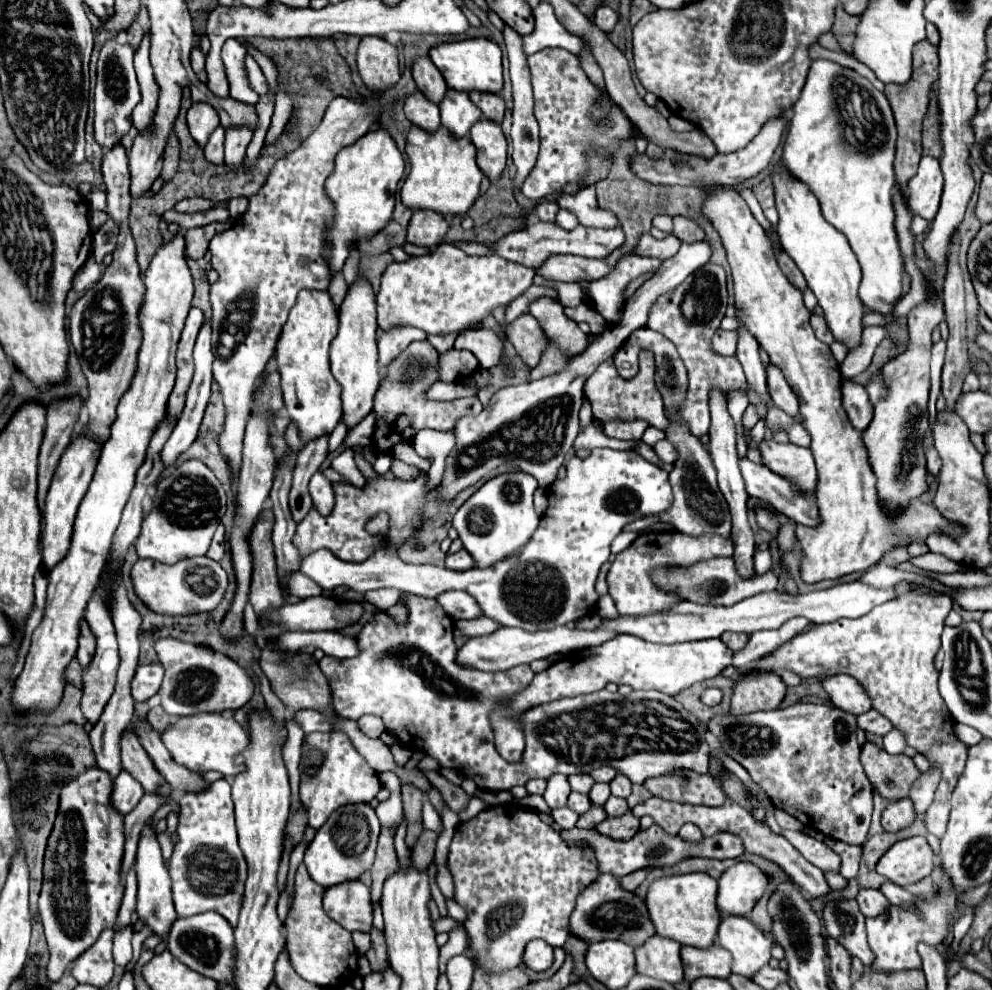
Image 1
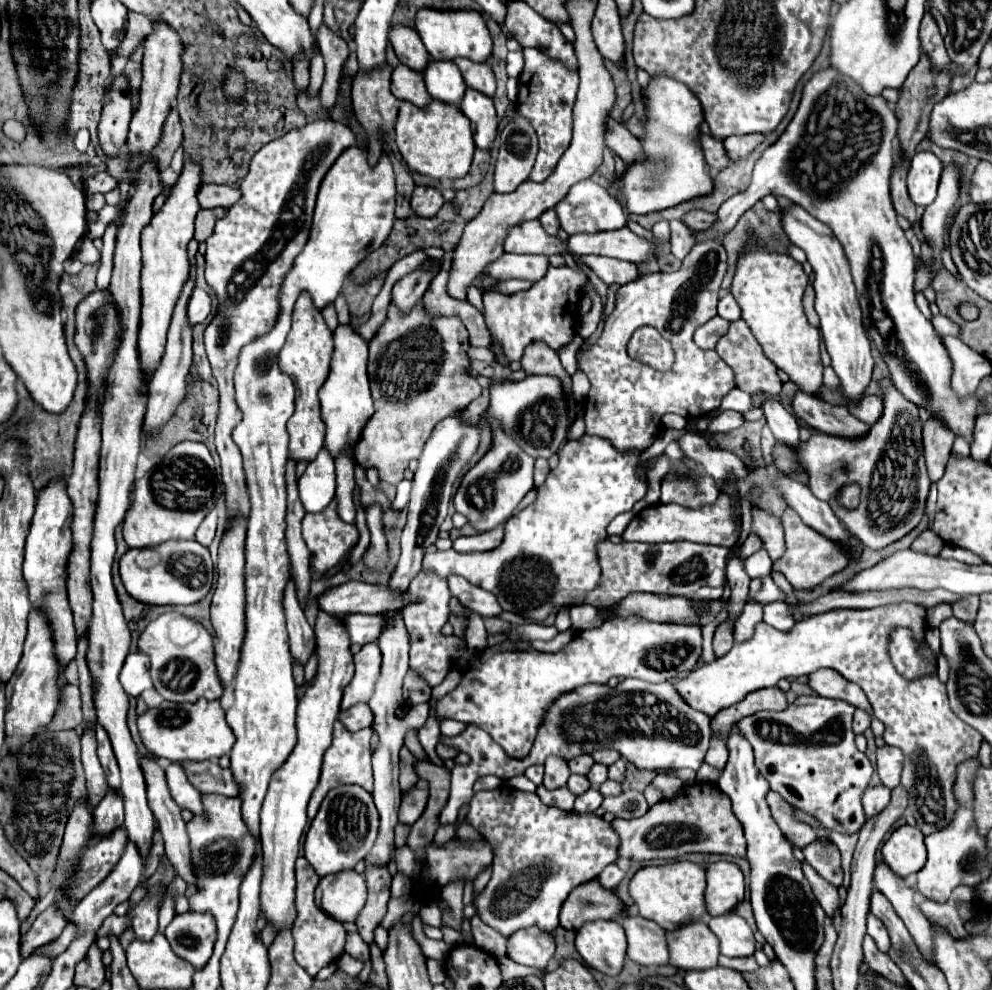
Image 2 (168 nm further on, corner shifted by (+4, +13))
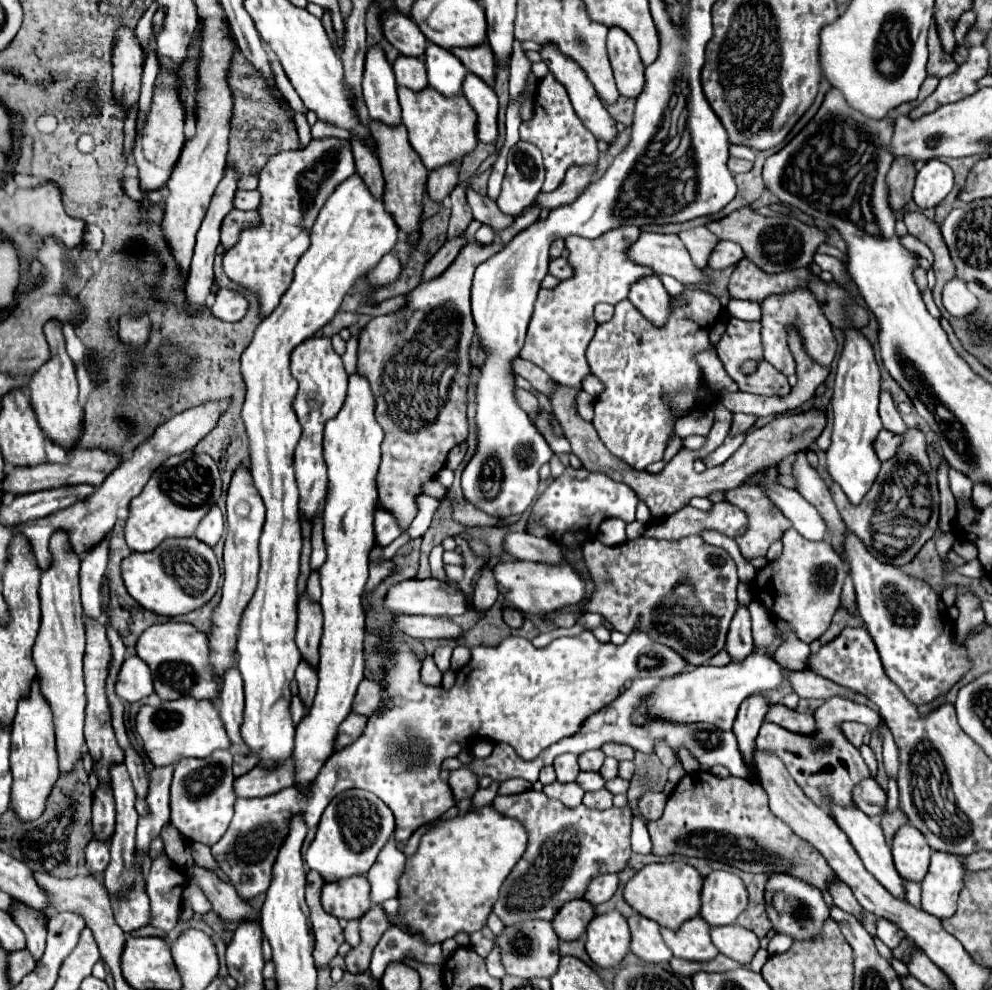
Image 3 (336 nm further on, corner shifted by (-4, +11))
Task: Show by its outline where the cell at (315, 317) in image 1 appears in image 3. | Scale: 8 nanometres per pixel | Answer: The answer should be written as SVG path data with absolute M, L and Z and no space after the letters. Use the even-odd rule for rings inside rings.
M311 336L297 344L291 352L291 374L299 382L297 398L295 398L295 412L303 426L301 440L295 448L295 472L301 502L299 508L311 520L315 512L325 506L325 492L327 492L327 464L323 460L323 426L325 420L335 416L343 406L345 392L347 392L347 372L343 368L341 356L333 350L329 336Z

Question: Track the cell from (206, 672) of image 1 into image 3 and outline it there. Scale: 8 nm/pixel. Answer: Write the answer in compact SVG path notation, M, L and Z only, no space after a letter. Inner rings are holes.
M169 620L147 628L137 640L137 656L151 668L155 692L163 700L177 700L183 696L191 696L195 700L213 700L219 694L219 682L209 662L209 636L189 622Z

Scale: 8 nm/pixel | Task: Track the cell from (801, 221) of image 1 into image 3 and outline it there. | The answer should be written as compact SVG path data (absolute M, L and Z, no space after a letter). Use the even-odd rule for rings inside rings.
M843 328L843 350L837 362L837 376L833 388L833 434L831 446L827 450L827 470L831 478L843 488L853 504L859 504L867 488L871 488L875 474L879 472L879 458L873 452L873 440L883 428L877 414L879 392L881 392L881 372L875 360L875 352L867 336L855 328Z

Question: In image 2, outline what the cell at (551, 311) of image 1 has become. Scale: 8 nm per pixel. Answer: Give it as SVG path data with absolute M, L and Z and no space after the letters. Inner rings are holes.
M577 334L575 336L575 342L571 342L571 346L567 348L567 350L563 350L561 354L559 354L559 358L561 358L561 364L563 364L563 368L573 376L575 372L577 372L577 360L575 360L575 350L577 350L577 346L583 342L583 338Z

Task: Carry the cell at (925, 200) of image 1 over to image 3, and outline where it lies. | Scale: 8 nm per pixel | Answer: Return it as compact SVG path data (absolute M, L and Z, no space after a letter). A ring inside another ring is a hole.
M933 158L921 166L917 172L917 182L913 190L913 200L915 204L925 210L925 208L935 208L953 188L953 170Z

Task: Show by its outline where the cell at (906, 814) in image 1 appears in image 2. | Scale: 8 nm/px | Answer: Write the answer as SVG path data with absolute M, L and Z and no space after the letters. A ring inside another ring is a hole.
M869 786L863 792L863 798L861 798L867 818L879 814L887 806L889 800L891 800L891 790L889 788L885 788L885 786Z

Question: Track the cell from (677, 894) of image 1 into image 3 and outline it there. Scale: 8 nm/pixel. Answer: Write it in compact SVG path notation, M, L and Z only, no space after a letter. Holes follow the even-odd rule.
M671 862L671 864L647 864L647 866L643 866L627 882L623 894L635 912L659 922L665 928L677 930L685 920L695 918L699 914L701 888L703 888L703 876L693 866L683 864L683 862Z

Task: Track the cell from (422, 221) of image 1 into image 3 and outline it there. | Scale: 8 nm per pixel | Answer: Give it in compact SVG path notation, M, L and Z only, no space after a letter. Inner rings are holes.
M449 164L447 168L437 168L435 172L429 172L427 180L427 194L433 202L447 202L451 190L457 184L457 166Z

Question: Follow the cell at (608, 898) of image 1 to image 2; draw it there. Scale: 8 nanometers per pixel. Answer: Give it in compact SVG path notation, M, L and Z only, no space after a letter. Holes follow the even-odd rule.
M591 880L567 896L563 910L559 912L559 926L565 930L579 930L591 920L619 920L621 910L623 906L615 892L601 888L597 880Z

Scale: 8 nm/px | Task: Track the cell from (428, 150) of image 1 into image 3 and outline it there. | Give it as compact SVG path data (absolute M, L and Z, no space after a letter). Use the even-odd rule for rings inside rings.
M427 86L423 92L399 88L399 104L403 108L403 124L409 132L409 144L421 156L427 170L437 170L447 164L461 164L461 160L475 150L479 142L475 134L477 114L463 96L453 96L447 100L431 86Z

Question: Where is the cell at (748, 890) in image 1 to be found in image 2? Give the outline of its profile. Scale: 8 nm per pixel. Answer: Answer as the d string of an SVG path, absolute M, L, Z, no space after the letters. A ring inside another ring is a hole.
M715 862L707 868L705 904L709 916L721 916L733 912L745 894L745 878L733 862Z

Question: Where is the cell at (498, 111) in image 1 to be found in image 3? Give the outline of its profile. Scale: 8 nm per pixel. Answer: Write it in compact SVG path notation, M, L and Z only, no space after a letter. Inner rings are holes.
M485 44L483 48L473 48L471 52L463 52L463 48L455 48L455 56L465 64L465 68L471 74L479 76L489 86L495 86L497 64L495 64L495 54L489 44Z

